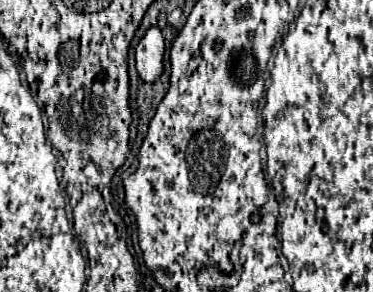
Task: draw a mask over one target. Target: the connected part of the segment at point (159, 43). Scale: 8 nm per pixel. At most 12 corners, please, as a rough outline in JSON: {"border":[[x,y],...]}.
{"border":[[151,26],[135,48],[143,82],[159,80],[165,40]]}

